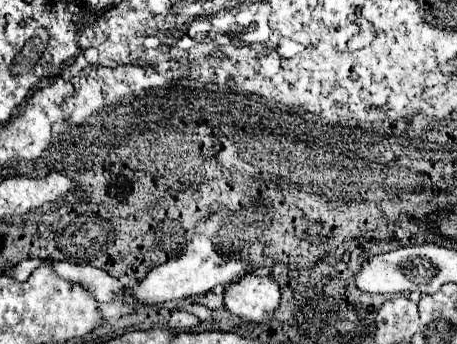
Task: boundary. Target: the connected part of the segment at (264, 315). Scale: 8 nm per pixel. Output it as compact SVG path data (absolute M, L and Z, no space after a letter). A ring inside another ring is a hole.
M244 275L240 281L230 283L224 291L224 305L230 313L250 321L266 323L272 319L280 301L280 289L274 277Z

